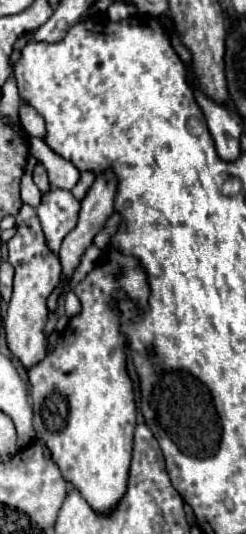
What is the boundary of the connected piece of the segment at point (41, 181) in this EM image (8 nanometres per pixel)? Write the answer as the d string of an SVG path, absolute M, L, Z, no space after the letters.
M39 163L37 165L37 169L35 169L35 173L33 173L33 181L35 181L35 185L45 193L45 191L49 191L49 183L47 183L47 173L45 173L45 167Z

